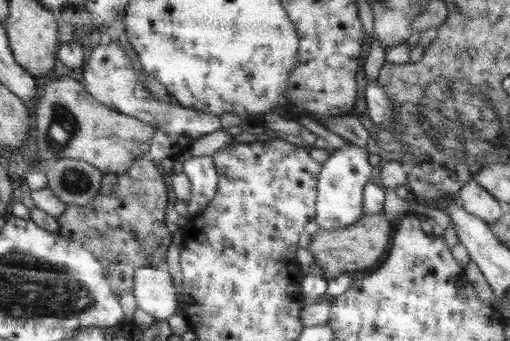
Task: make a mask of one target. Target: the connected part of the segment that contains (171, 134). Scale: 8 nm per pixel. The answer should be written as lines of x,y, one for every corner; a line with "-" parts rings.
112,41
108,45
98,45
92,51
87,66
84,67
84,88
92,97
110,109
156,126
150,149
147,152
147,157
151,161
162,162
163,159
176,159
182,152
189,150
199,137
222,130
218,116
193,108
185,108
180,104
174,105
170,102
169,96
156,97
148,93
148,89
140,83
140,77
132,66
133,63
128,61
119,41

